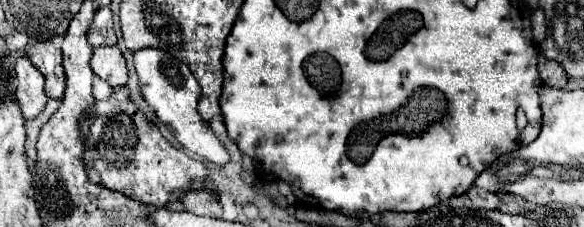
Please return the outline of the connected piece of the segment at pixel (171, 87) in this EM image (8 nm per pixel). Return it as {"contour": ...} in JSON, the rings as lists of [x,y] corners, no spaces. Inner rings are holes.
{"contour":[[[160,48],[136,50],[134,66],[136,66],[138,80],[140,80],[142,98],[154,110],[158,120],[176,136],[176,140],[186,150],[190,150],[192,154],[196,154],[200,158],[206,158],[214,164],[226,164],[228,154],[226,154],[224,146],[218,142],[218,138],[214,136],[210,126],[204,124],[204,120],[198,116],[196,104],[200,98],[200,86],[198,86],[194,74],[190,72],[190,68],[182,62],[174,62],[174,58]]]}

